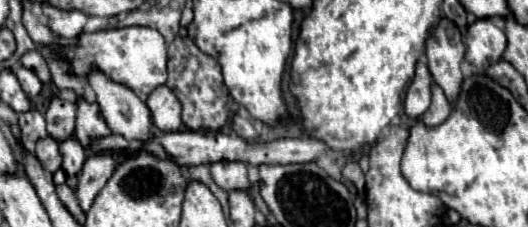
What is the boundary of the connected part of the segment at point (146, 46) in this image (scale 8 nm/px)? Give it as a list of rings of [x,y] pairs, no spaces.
[[[129,26],[129,28],[107,28],[99,32],[83,32],[77,38],[77,44],[73,46],[57,46],[59,54],[65,50],[73,50],[73,58],[67,58],[69,72],[87,78],[91,70],[99,70],[105,76],[109,76],[113,82],[119,82],[127,88],[131,88],[141,100],[147,100],[147,96],[167,80],[167,44],[153,28],[143,26]]]

